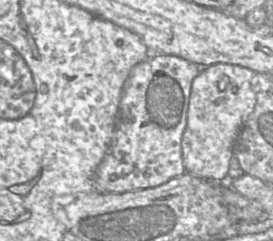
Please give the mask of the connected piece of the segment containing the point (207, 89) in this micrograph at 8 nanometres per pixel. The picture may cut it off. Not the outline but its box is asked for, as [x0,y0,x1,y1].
[181,63,256,183]

